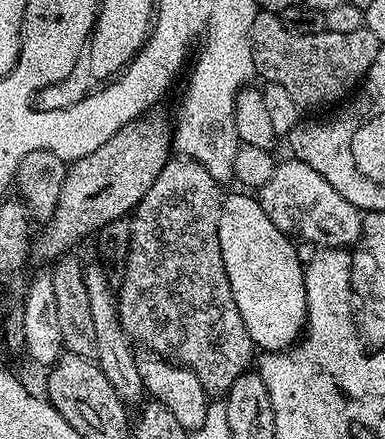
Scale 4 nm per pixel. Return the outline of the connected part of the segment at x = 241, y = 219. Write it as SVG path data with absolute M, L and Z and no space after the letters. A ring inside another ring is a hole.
M241 192L234 196L226 195L221 202L219 242L223 266L231 282L235 306L239 306L239 314L243 314L243 326L247 326L247 334L251 334L254 345L267 352L284 352L298 343L309 314L303 260L297 257L297 252L293 249L294 241L280 232L271 218L267 218L260 199L256 195Z

